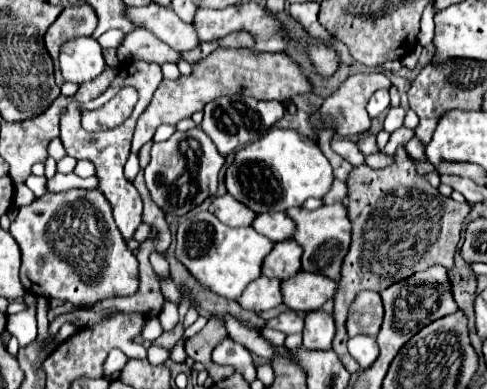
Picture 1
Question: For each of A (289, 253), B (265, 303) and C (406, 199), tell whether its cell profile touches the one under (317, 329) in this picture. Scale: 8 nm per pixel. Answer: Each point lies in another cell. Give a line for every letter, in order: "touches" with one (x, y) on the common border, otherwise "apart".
A: apart
B: apart
C: touches (335, 330)

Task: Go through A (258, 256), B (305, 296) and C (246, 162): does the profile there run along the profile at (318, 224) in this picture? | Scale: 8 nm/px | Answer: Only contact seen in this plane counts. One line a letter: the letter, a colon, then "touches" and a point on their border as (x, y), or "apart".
A: apart
B: touches (320, 273)
C: touches (293, 207)

